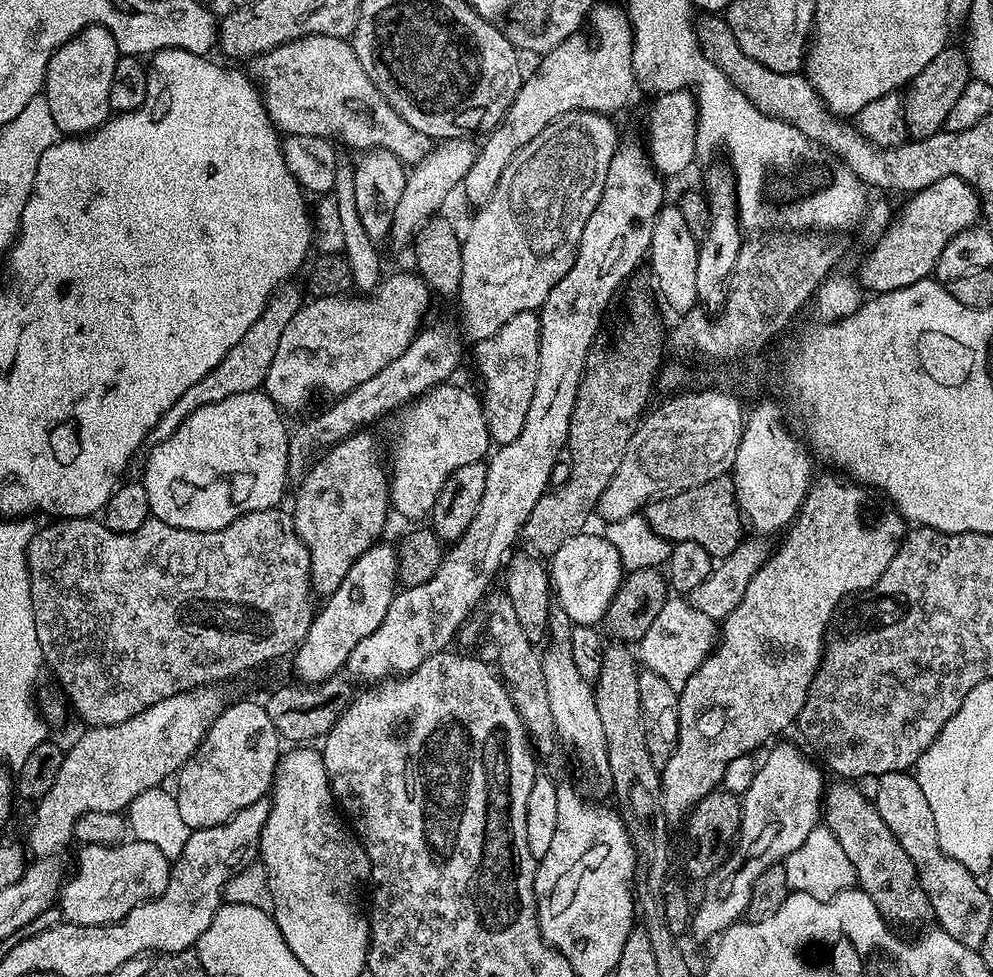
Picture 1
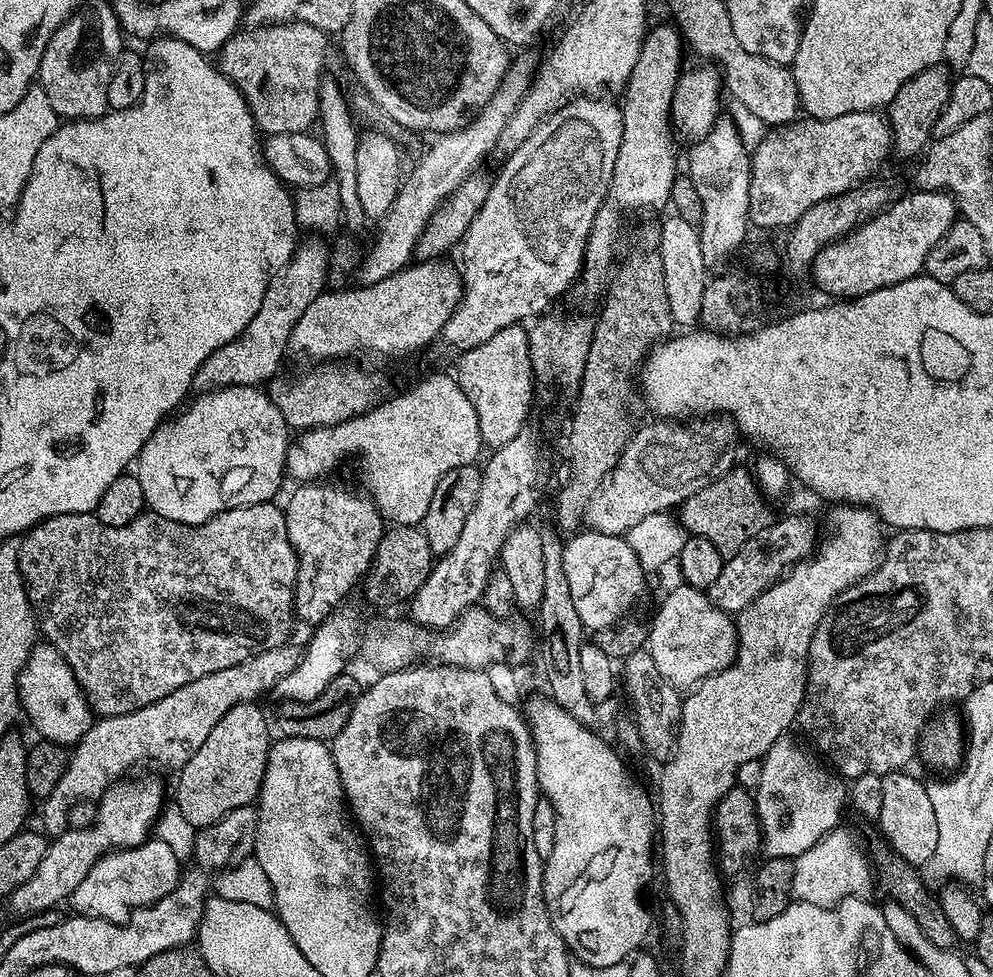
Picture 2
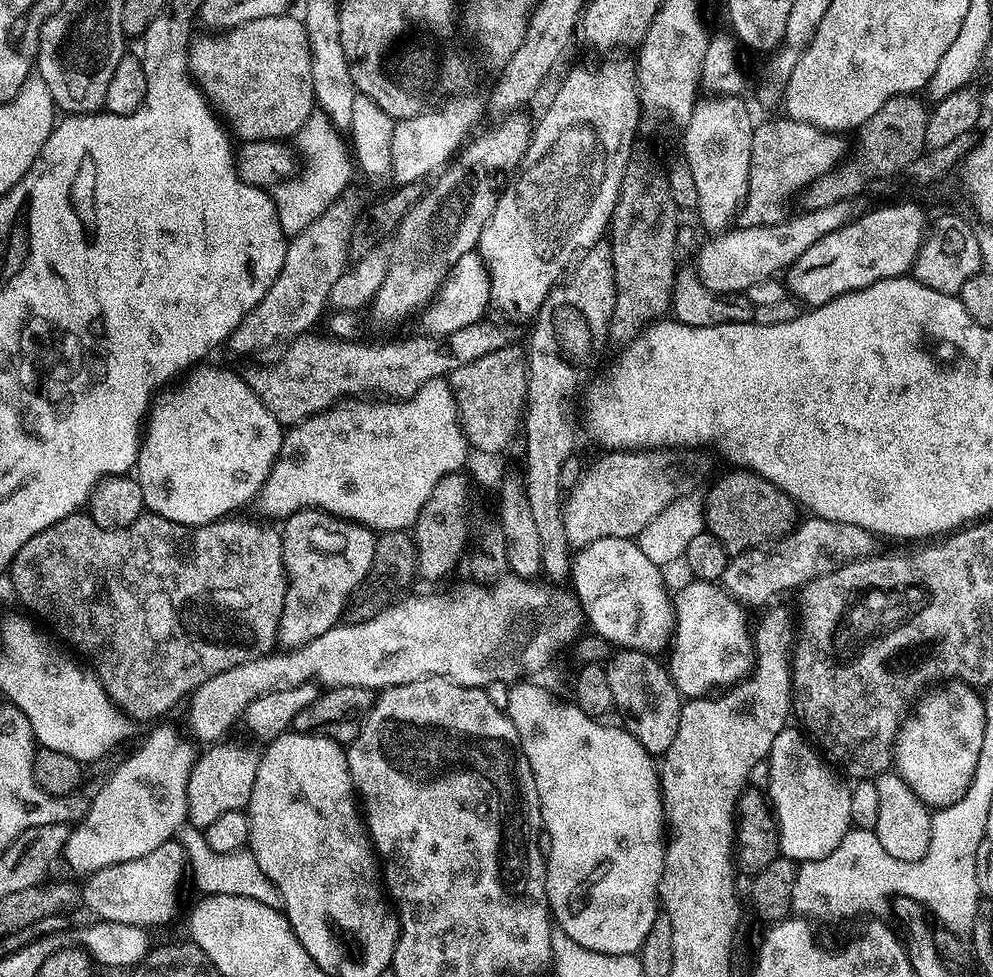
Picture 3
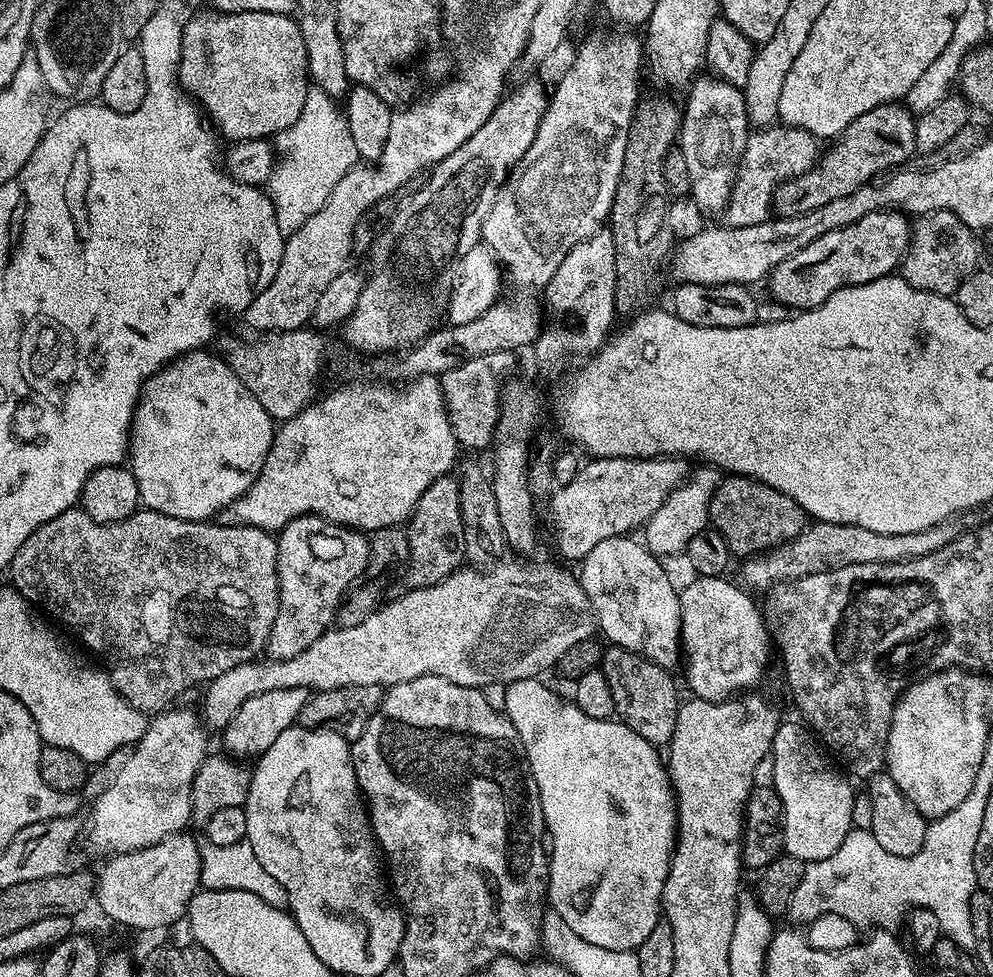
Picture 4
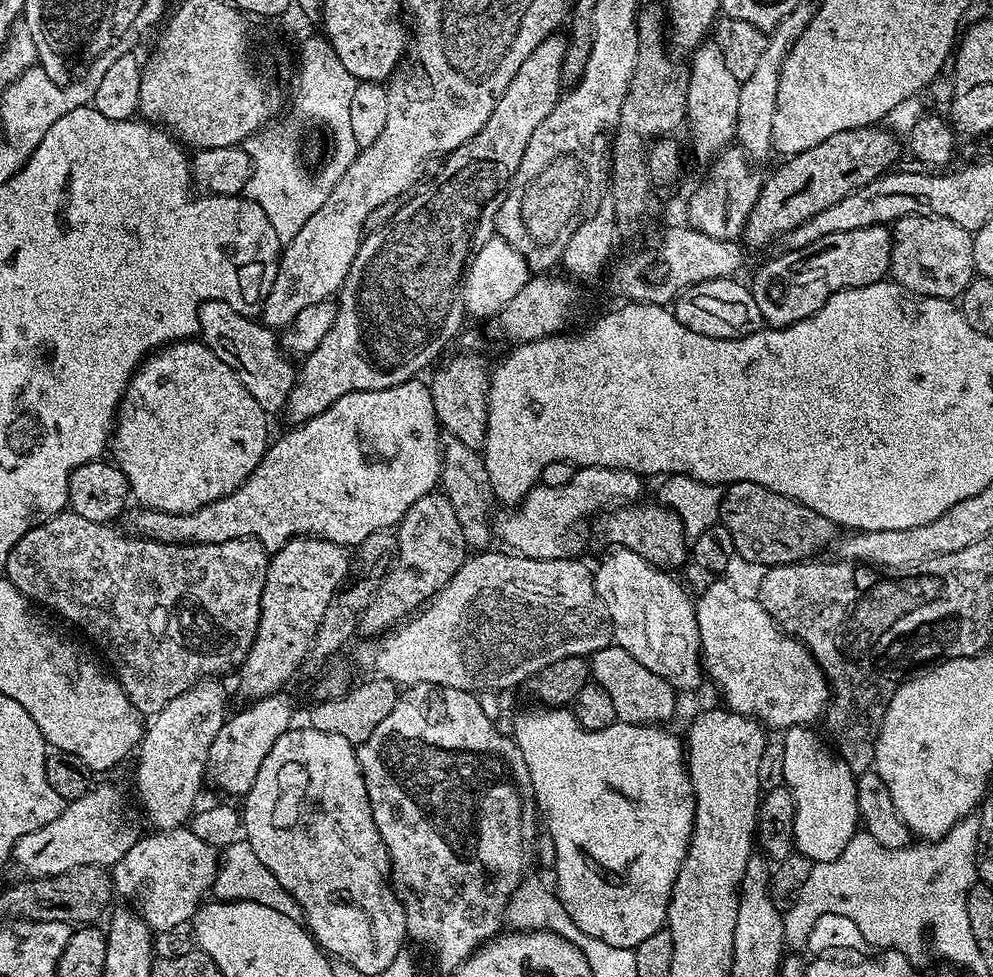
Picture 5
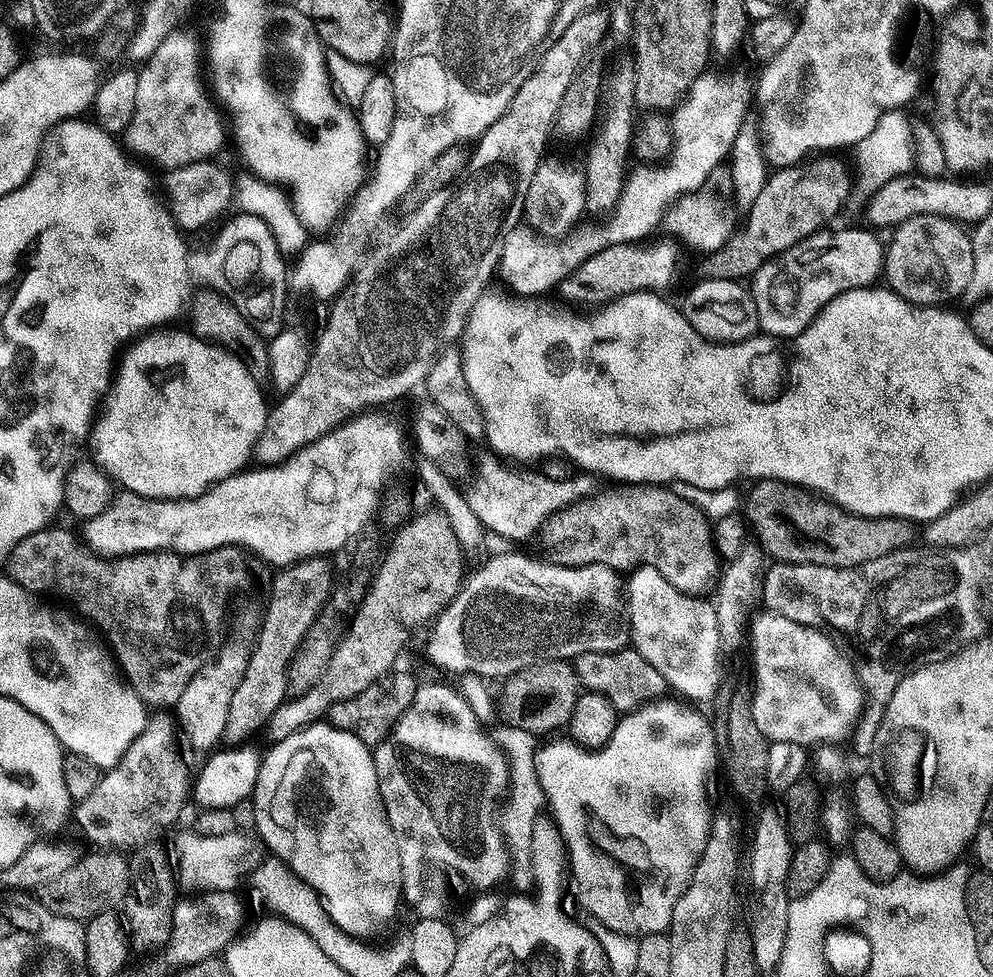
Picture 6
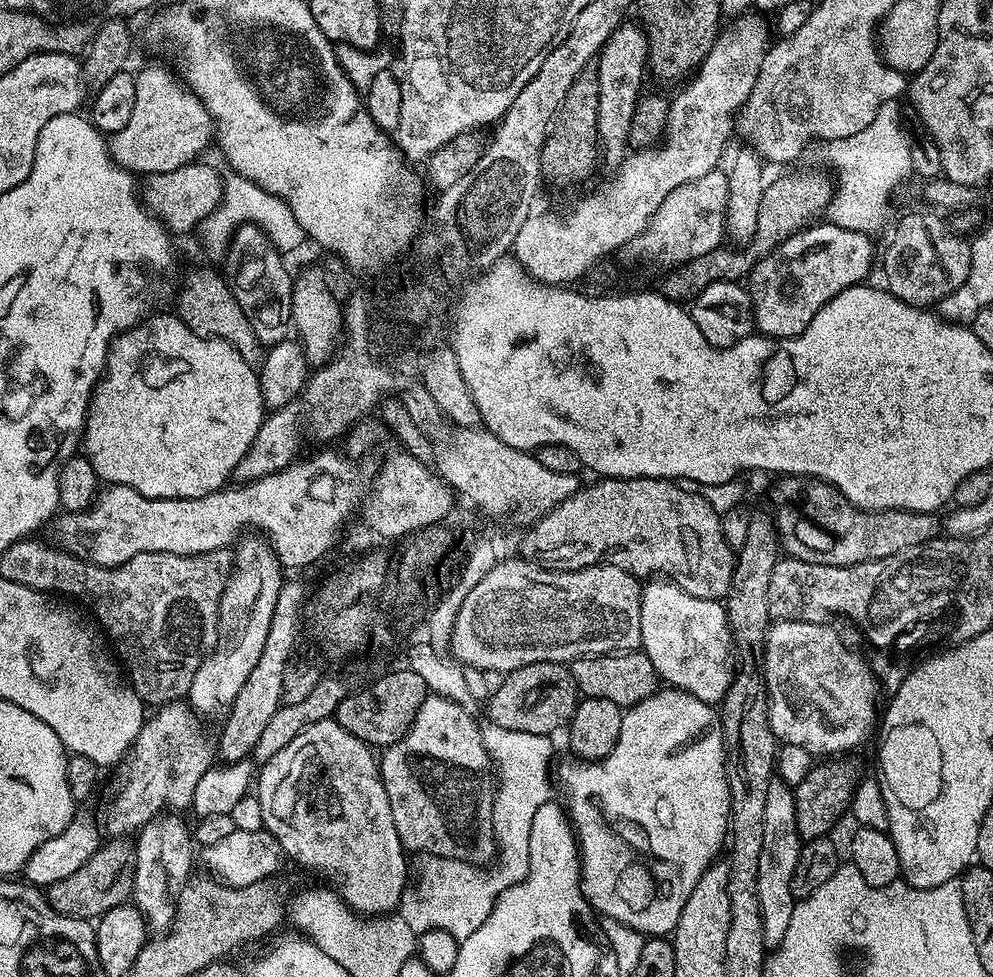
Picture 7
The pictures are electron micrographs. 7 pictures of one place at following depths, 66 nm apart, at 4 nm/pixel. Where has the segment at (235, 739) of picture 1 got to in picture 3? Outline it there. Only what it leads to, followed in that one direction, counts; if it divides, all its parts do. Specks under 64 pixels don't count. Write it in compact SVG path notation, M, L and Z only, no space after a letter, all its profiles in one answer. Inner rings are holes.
M223 740L211 745L201 757L193 761L187 780L187 821L204 829L222 814L241 811L248 805L257 776L259 753L238 742Z

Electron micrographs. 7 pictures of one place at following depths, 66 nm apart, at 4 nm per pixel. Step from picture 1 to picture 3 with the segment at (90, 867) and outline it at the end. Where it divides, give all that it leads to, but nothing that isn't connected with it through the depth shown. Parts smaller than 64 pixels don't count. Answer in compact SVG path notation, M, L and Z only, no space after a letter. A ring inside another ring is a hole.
M175 839L167 840L162 846L158 846L158 850L150 850L150 854L142 854L142 858L134 858L130 862L118 862L114 866L106 866L102 870L93 872L87 877L82 884L82 904L85 904L90 911L93 912L93 917L109 920L110 922L122 922L123 924L137 924L139 928L149 929L152 924L164 924L176 912L176 895L180 892L180 879L186 876L186 861L184 859L184 848Z

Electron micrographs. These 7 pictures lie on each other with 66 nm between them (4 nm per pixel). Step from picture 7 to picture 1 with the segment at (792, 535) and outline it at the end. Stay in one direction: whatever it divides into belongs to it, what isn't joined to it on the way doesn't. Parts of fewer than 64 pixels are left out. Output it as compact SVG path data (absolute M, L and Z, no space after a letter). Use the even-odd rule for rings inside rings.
M725 474L702 486L694 486L673 496L654 500L642 515L657 534L669 542L698 542L717 561L726 557L740 545L746 536L746 521L736 501L736 487L731 475Z

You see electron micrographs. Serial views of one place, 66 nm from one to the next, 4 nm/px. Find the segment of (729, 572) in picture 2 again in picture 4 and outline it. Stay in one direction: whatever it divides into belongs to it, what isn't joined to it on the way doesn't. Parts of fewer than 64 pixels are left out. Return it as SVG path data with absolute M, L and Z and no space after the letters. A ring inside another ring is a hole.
M956 518L944 520L926 530L914 530L914 534L878 534L874 530L866 530L866 526L812 522L790 542L745 559L743 583L749 589L768 590L786 580L801 580L810 574L822 574L855 564L902 564L917 560L950 546L950 542L965 535L966 528L960 522Z

